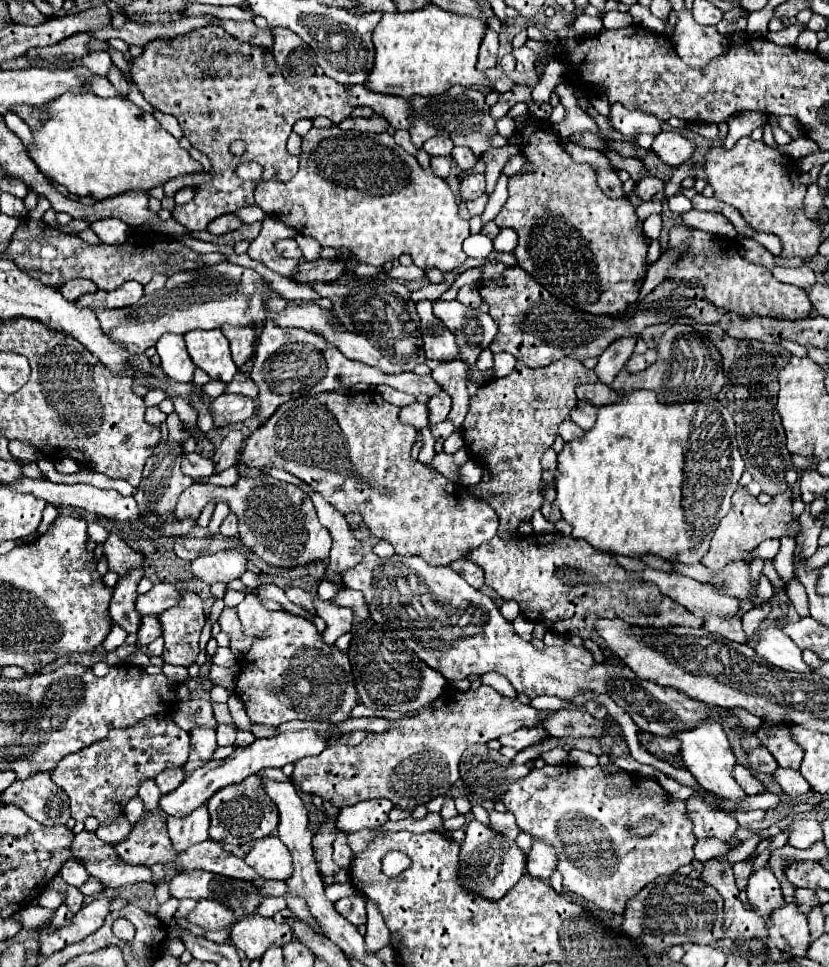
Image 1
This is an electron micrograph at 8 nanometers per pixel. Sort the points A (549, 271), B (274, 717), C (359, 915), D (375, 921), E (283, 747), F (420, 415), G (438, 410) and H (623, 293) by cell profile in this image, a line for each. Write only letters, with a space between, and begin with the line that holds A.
A H
B
C
D
E
F
G

